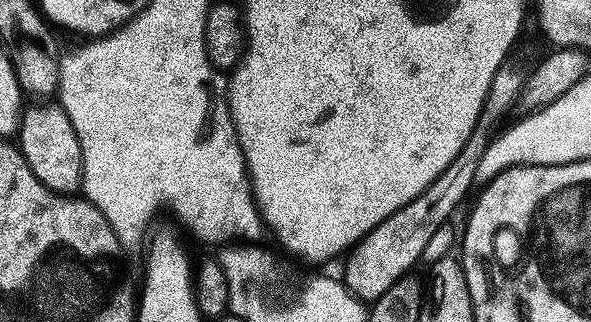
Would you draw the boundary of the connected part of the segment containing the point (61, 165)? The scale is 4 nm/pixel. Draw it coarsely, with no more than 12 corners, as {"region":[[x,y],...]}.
{"region":[[63,106],[23,112],[18,149],[55,194],[84,180],[78,132]]}

